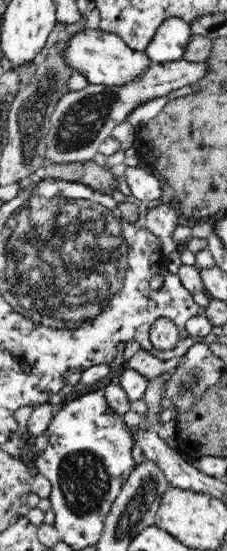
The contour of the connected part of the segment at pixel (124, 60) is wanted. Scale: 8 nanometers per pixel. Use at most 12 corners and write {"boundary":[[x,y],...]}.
{"boundary":[[100,28],[70,34],[63,63],[96,85],[126,85],[151,63]]}

